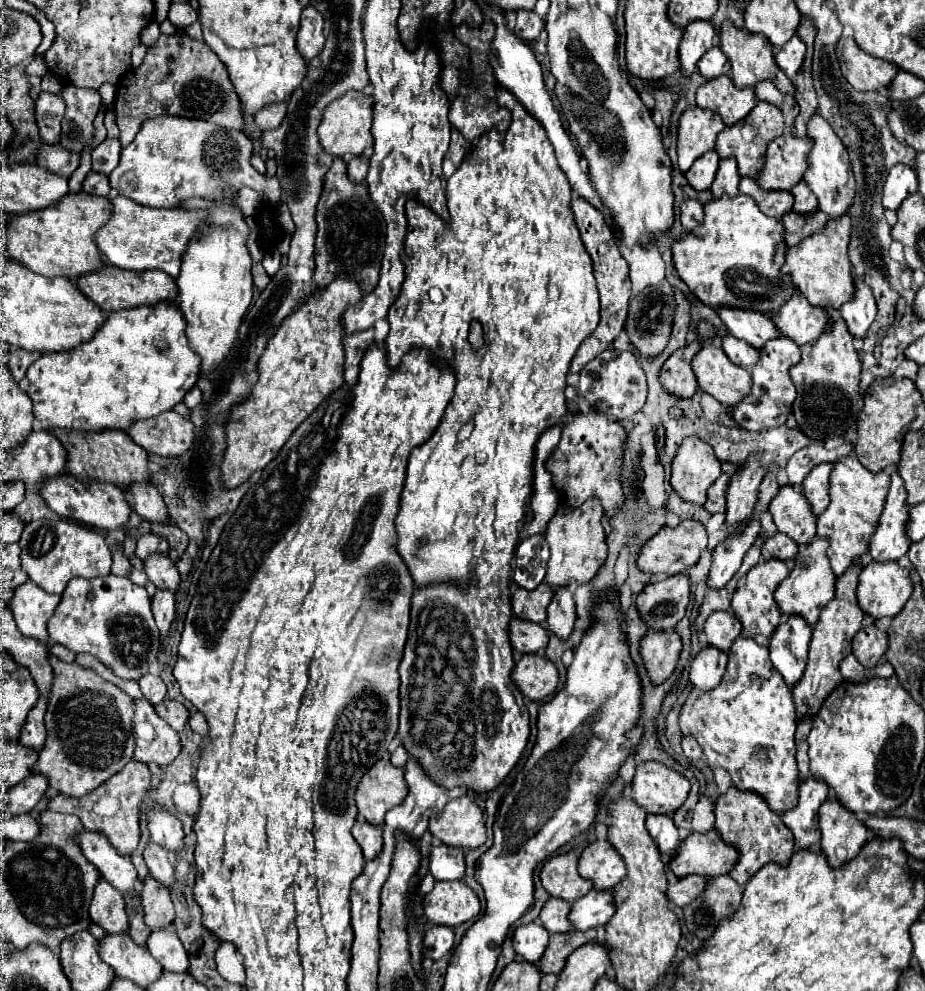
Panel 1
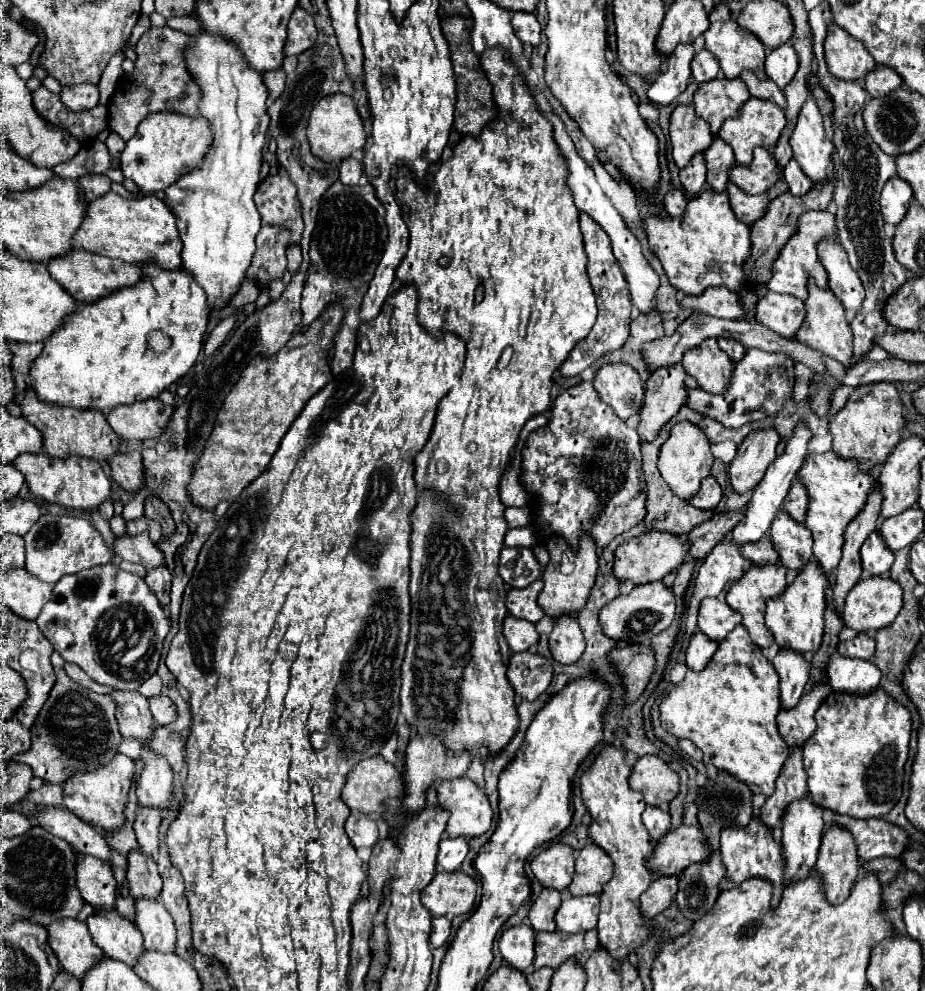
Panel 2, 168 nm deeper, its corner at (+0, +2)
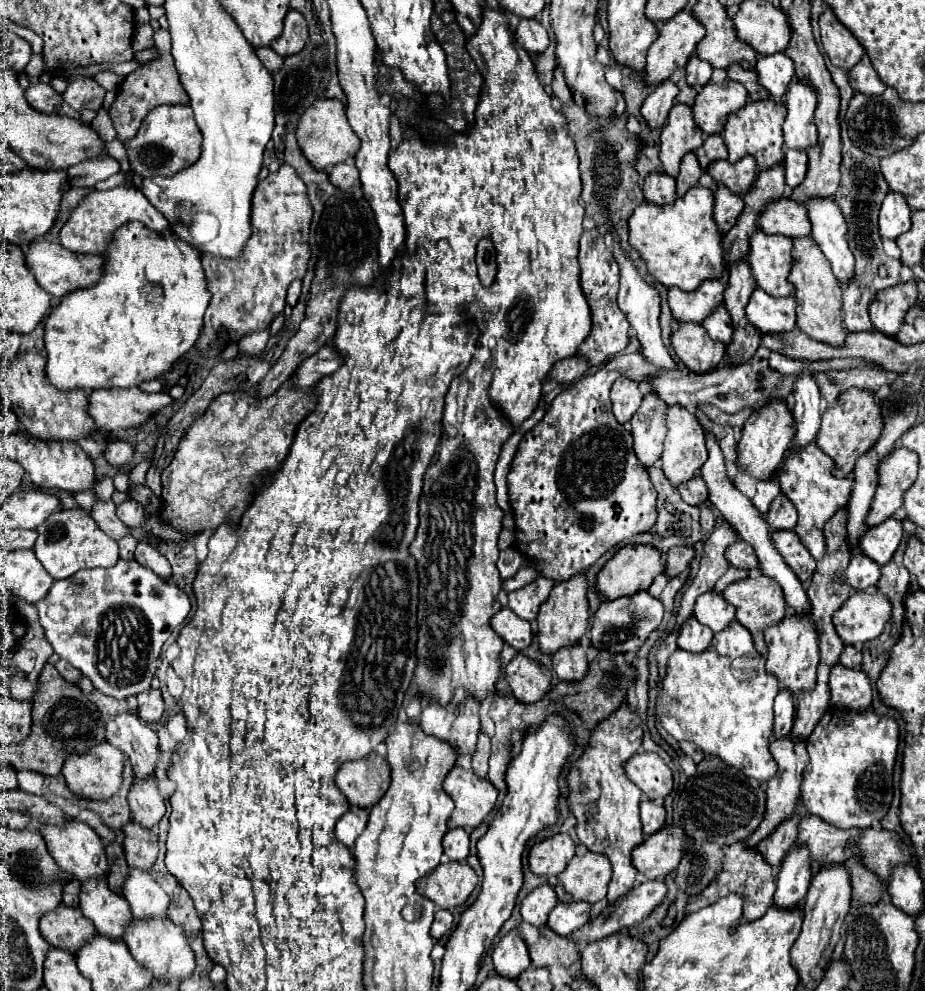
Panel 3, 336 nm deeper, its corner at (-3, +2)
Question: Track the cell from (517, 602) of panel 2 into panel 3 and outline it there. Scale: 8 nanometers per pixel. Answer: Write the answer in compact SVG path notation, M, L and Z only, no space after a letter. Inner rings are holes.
M539 577L532 584L514 590L508 594L508 608L514 610L520 618L524 620L536 620L538 616L538 608L544 603L555 582L545 577Z

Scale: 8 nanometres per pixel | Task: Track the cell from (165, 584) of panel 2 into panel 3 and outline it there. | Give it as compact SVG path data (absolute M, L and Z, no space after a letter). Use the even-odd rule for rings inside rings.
M140 542L136 546L136 554L134 556L136 556L138 564L154 570L162 580L170 580L172 578L172 568L170 568L168 560L154 546L150 546L148 542Z

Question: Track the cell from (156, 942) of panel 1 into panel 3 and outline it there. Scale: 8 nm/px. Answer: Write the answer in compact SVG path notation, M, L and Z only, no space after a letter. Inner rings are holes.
M130 870L124 884L124 898L130 902L132 914L138 920L168 920L170 898L152 880L152 874Z

